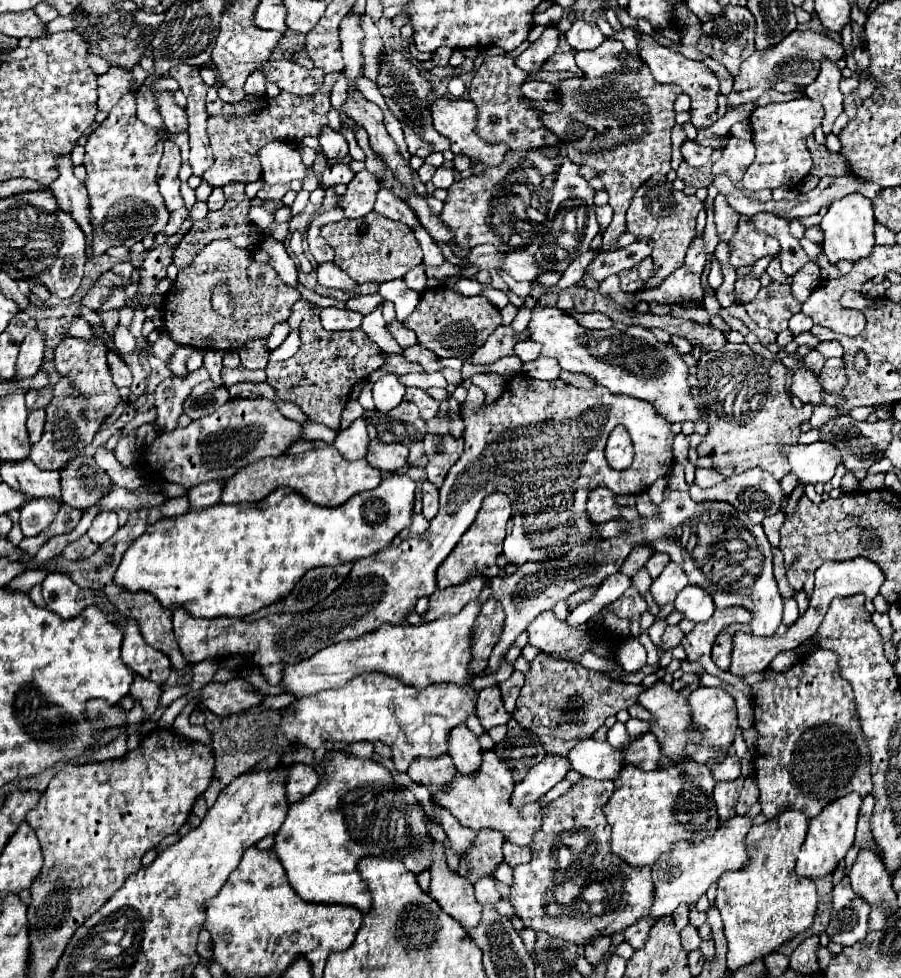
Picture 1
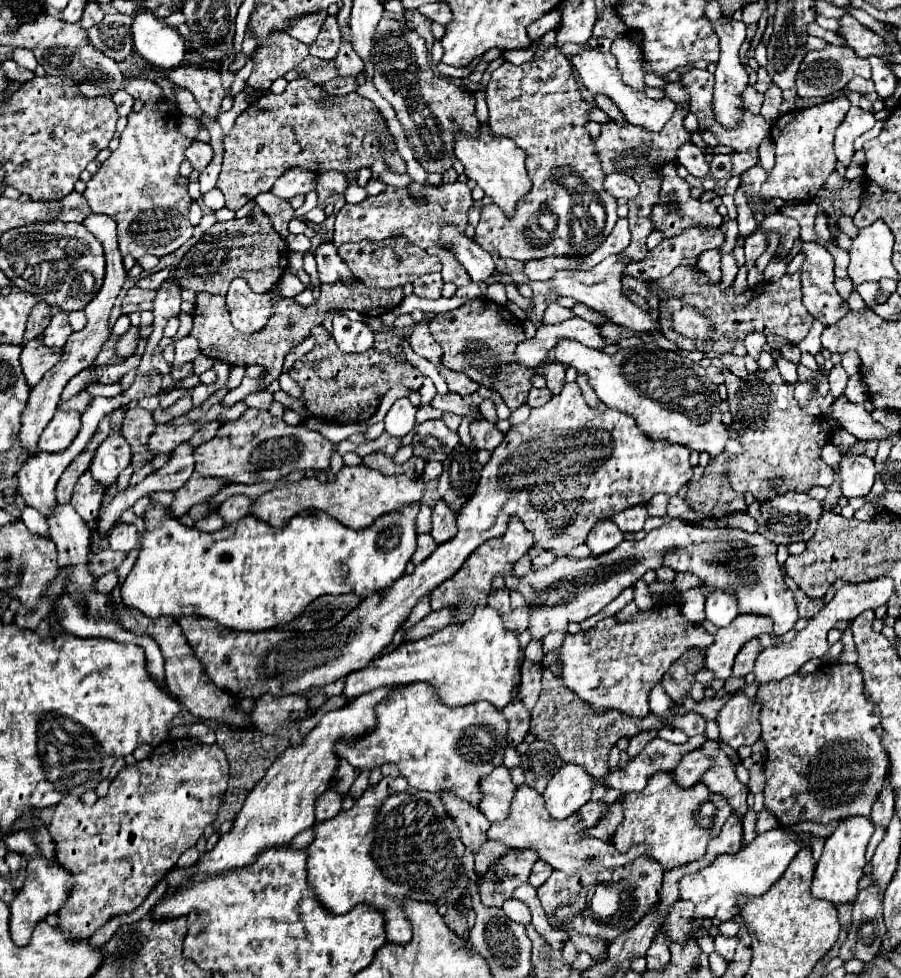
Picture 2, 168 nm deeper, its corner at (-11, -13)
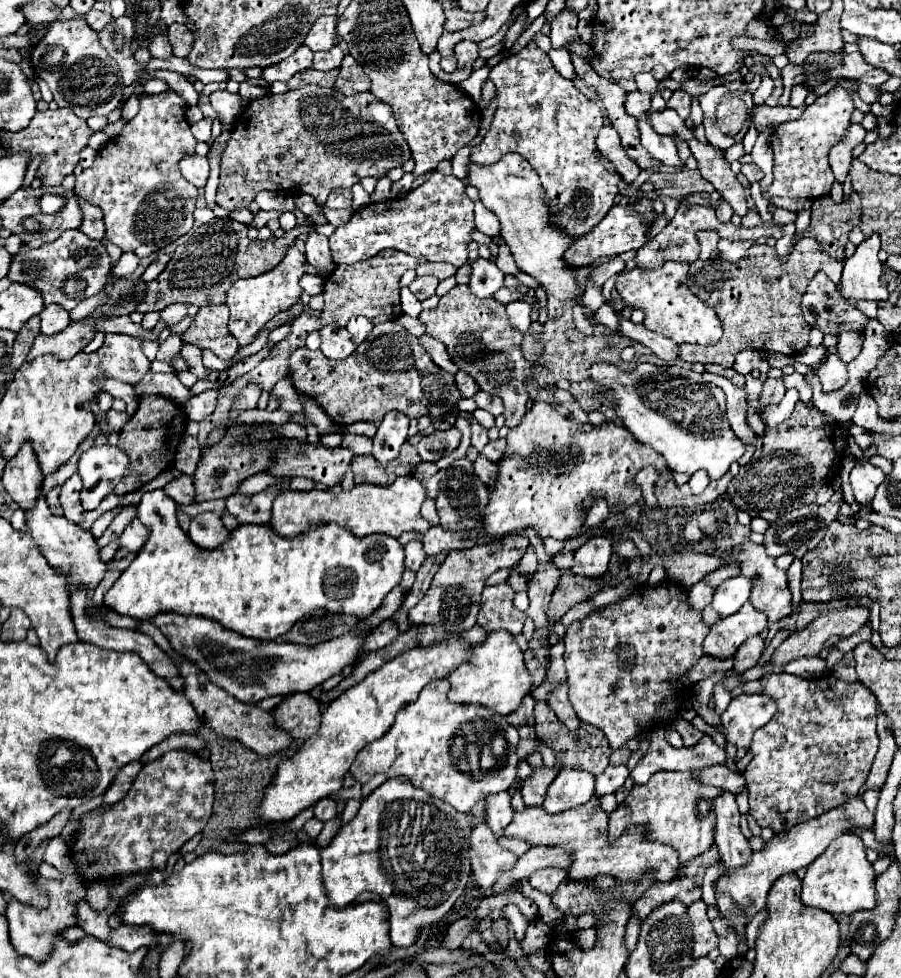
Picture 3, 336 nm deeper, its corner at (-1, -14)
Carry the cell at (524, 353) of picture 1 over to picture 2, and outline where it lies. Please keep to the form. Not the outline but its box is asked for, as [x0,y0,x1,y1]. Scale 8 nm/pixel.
[535,363,565,395]

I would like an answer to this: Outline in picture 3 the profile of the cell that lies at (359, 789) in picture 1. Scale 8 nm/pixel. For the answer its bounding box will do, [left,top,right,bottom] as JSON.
[319,778,473,946]

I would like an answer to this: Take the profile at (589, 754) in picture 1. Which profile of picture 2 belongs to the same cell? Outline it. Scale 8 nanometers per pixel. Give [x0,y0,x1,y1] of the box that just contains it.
[599,733,707,793]

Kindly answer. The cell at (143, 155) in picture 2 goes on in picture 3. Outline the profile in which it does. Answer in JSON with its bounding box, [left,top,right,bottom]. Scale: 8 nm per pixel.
[75,90,197,258]

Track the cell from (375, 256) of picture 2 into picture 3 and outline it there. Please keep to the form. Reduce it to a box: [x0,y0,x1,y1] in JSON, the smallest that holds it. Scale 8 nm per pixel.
[417,264,457,280]

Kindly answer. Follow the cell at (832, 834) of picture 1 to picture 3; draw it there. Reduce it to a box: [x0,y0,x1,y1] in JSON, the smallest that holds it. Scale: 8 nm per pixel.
[801,834,875,914]

